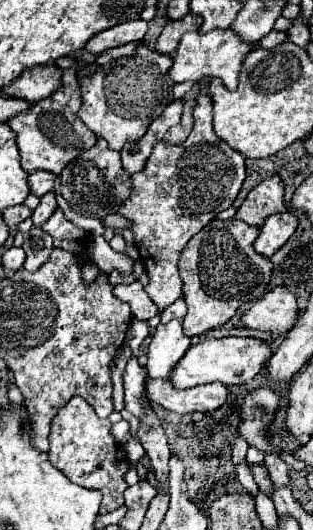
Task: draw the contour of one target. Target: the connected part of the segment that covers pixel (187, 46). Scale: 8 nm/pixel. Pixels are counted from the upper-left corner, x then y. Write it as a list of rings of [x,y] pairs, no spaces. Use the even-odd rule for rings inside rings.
[[[215,30],[209,34],[199,34],[199,32],[189,32],[181,38],[181,44],[175,50],[173,56],[173,66],[169,70],[169,76],[173,82],[201,82],[205,78],[221,78],[227,90],[237,88],[237,78],[241,70],[241,62],[245,58],[245,52],[249,52],[251,46],[241,42],[237,34],[231,34],[229,30]]]

